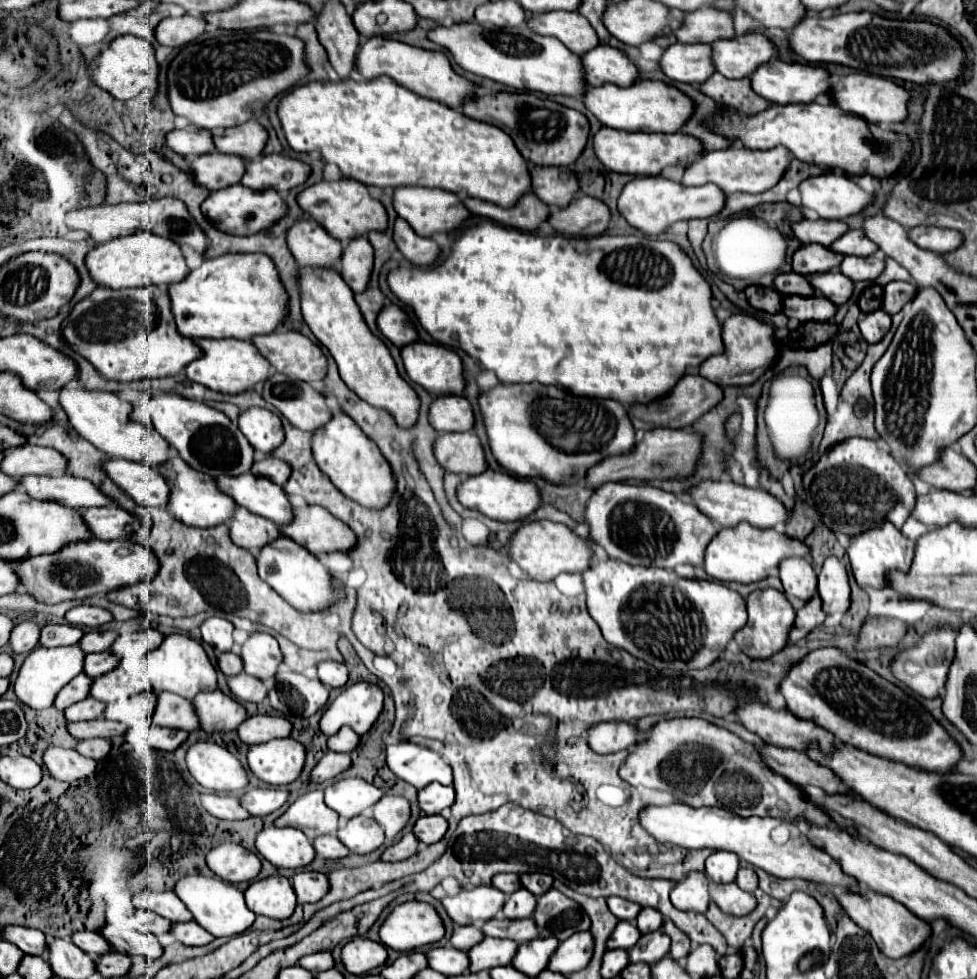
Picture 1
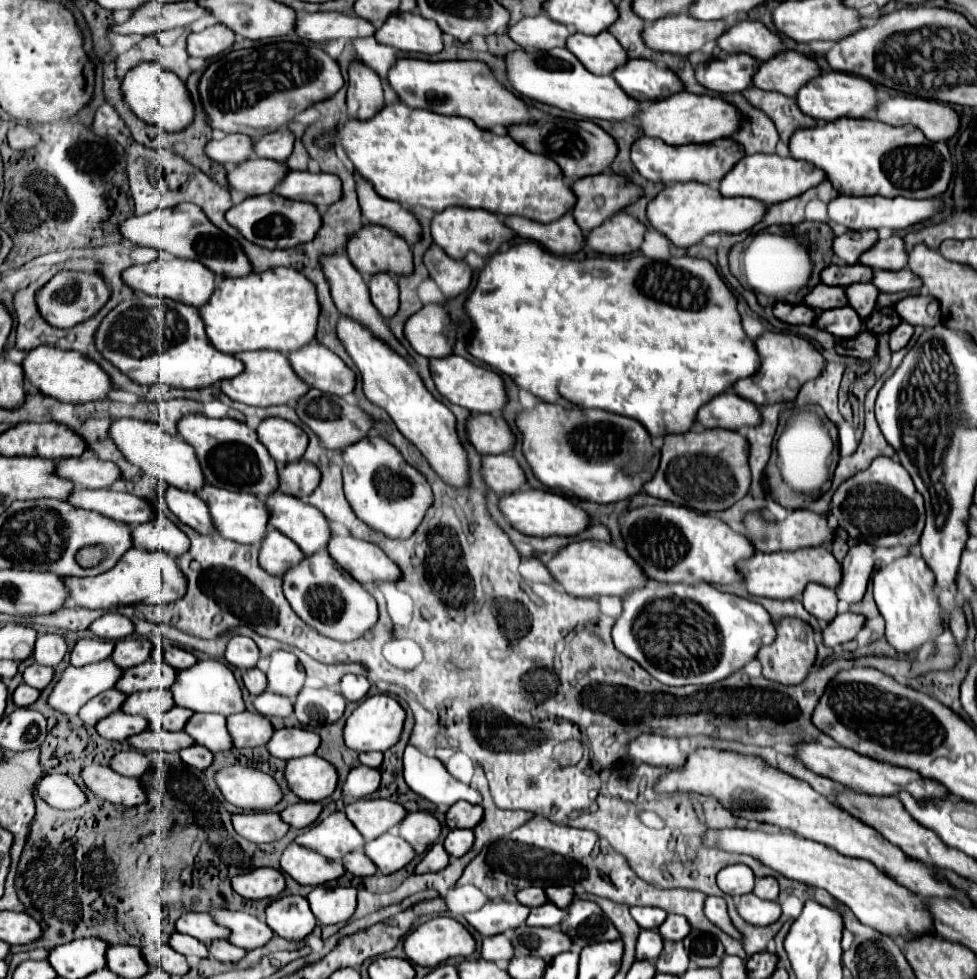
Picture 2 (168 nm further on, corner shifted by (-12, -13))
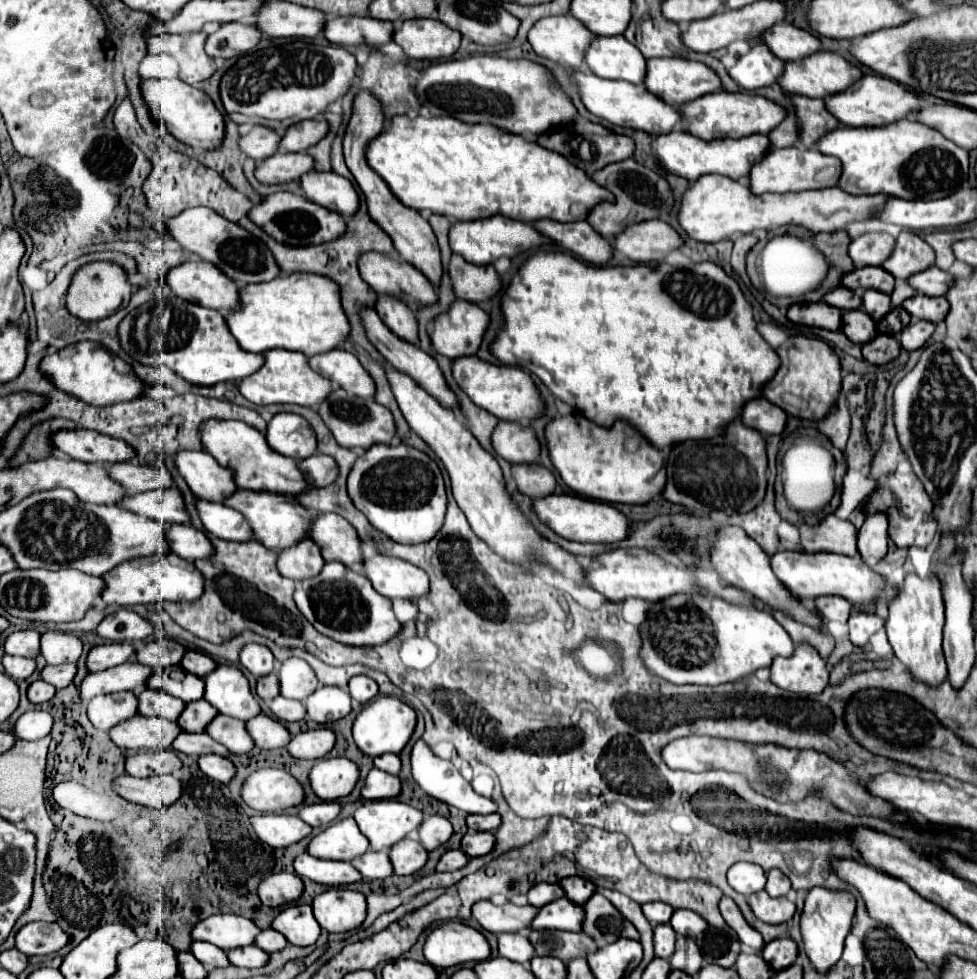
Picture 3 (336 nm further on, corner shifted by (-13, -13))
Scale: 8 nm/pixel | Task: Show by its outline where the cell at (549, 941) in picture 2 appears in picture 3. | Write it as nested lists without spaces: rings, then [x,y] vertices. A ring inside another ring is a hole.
[[[532,931],[530,943],[536,949],[536,955],[550,955],[562,961],[570,961],[574,957],[586,957],[588,953],[598,951],[598,945],[586,933],[572,933],[572,931]]]

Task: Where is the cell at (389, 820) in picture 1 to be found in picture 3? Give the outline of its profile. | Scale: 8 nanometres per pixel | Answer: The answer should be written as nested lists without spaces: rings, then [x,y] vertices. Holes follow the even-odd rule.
[[[430,815],[422,821],[422,827],[418,829],[420,843],[426,847],[426,851],[434,851],[436,847],[444,845],[452,837],[454,829],[452,823],[446,817],[440,815]]]

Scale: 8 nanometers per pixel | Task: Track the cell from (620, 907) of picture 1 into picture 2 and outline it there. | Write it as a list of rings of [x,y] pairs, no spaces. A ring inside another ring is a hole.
[[[631,907],[631,917],[641,929],[657,929],[665,921],[667,913],[651,907]]]

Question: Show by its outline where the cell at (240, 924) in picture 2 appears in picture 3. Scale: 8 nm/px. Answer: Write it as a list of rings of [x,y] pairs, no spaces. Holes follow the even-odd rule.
[[[264,929],[262,935],[258,935],[256,945],[262,947],[266,953],[276,953],[276,951],[282,951],[288,945],[288,941],[282,937],[282,933],[274,929]]]

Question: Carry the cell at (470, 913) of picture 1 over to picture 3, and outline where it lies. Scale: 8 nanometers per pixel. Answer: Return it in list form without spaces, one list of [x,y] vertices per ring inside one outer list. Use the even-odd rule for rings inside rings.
[[[476,901],[472,905],[472,917],[490,933],[516,933],[530,925],[538,909],[532,905],[518,907],[514,903],[494,905],[492,901]]]

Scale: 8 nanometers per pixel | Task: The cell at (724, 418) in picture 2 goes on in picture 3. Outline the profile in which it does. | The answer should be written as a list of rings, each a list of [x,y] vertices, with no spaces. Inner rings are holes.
[[[752,399],[744,405],[742,411],[742,423],[760,431],[762,435],[780,435],[786,429],[788,413],[782,411],[778,405],[772,405],[770,401]]]

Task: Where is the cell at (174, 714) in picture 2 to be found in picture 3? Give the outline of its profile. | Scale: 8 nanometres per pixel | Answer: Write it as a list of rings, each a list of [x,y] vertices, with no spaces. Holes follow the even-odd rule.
[[[200,699],[186,705],[186,711],[178,717],[178,723],[188,733],[204,733],[206,727],[212,723],[214,715],[218,715],[218,709],[212,707],[208,701]]]

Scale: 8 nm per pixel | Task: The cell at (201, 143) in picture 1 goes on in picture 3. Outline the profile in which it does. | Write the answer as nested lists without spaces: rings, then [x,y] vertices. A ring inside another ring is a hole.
[[[254,127],[248,135],[242,135],[240,149],[248,157],[262,161],[262,159],[268,159],[274,153],[278,153],[280,139],[282,139],[282,135],[270,127]]]

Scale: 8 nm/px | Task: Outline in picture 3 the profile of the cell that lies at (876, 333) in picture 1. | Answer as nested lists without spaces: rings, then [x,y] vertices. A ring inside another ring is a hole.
[[[916,321],[916,323],[910,323],[910,327],[902,329],[900,333],[900,343],[906,351],[916,351],[920,347],[926,345],[926,341],[932,337],[936,325],[930,323],[930,321]]]

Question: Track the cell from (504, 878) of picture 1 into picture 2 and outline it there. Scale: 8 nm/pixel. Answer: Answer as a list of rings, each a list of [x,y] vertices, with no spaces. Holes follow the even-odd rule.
[[[527,887],[527,889],[517,891],[517,901],[519,901],[521,905],[527,905],[527,907],[539,907],[539,905],[543,905],[547,899],[545,899],[545,891],[543,891],[543,889]]]

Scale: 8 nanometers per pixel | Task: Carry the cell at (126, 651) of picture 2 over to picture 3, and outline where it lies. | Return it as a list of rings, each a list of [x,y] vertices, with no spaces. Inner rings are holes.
[[[158,637],[146,643],[140,643],[136,647],[136,661],[142,665],[150,665],[150,667],[158,667],[158,669],[166,669],[172,665],[178,665],[184,657],[188,649],[168,637]]]

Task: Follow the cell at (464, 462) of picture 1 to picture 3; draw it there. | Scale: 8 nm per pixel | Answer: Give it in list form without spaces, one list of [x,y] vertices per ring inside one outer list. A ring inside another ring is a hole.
[[[514,465],[514,481],[518,491],[532,499],[542,499],[546,495],[552,495],[556,489],[556,477],[550,469],[542,465]]]

